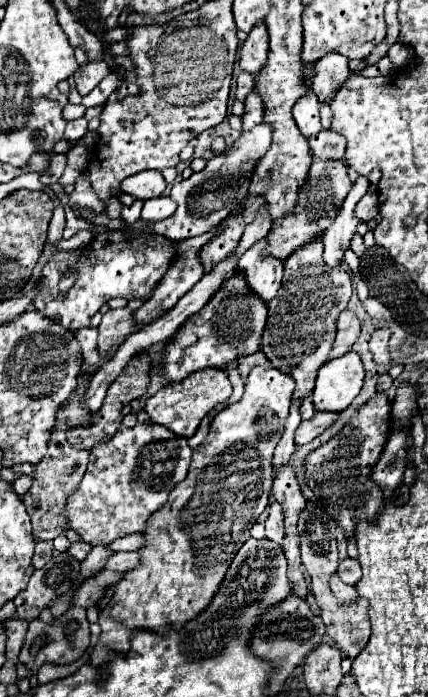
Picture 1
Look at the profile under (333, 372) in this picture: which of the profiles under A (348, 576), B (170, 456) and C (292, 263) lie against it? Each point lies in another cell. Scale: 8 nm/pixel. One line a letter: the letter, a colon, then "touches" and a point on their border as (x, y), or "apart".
A: apart
B: apart
C: touches (316, 377)

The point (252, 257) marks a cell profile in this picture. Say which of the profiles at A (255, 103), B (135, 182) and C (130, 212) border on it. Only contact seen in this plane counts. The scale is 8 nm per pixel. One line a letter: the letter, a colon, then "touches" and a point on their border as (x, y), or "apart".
A: apart
B: apart
C: apart

